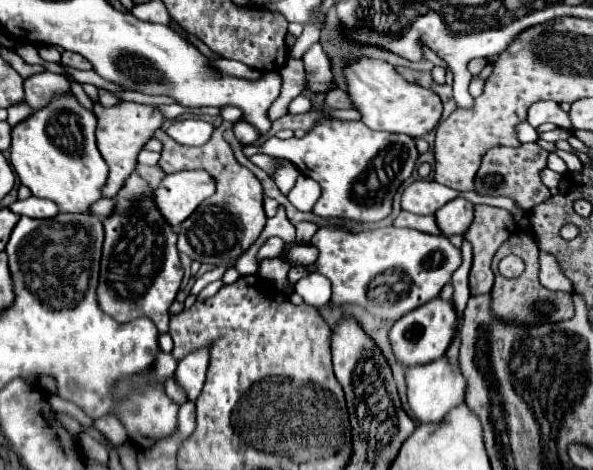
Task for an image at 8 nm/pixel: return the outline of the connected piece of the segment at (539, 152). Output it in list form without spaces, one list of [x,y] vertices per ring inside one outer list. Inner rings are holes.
[[[525,143],[521,147],[493,147],[485,153],[483,163],[475,175],[475,193],[491,197],[511,197],[517,207],[533,209],[535,205],[551,197],[549,189],[541,183],[539,171],[547,165],[547,151],[537,143]]]

